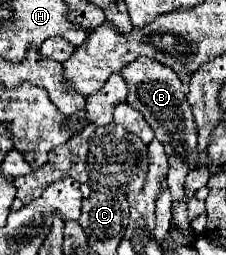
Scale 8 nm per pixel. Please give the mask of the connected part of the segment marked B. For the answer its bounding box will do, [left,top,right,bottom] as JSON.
[120,57,206,219]

